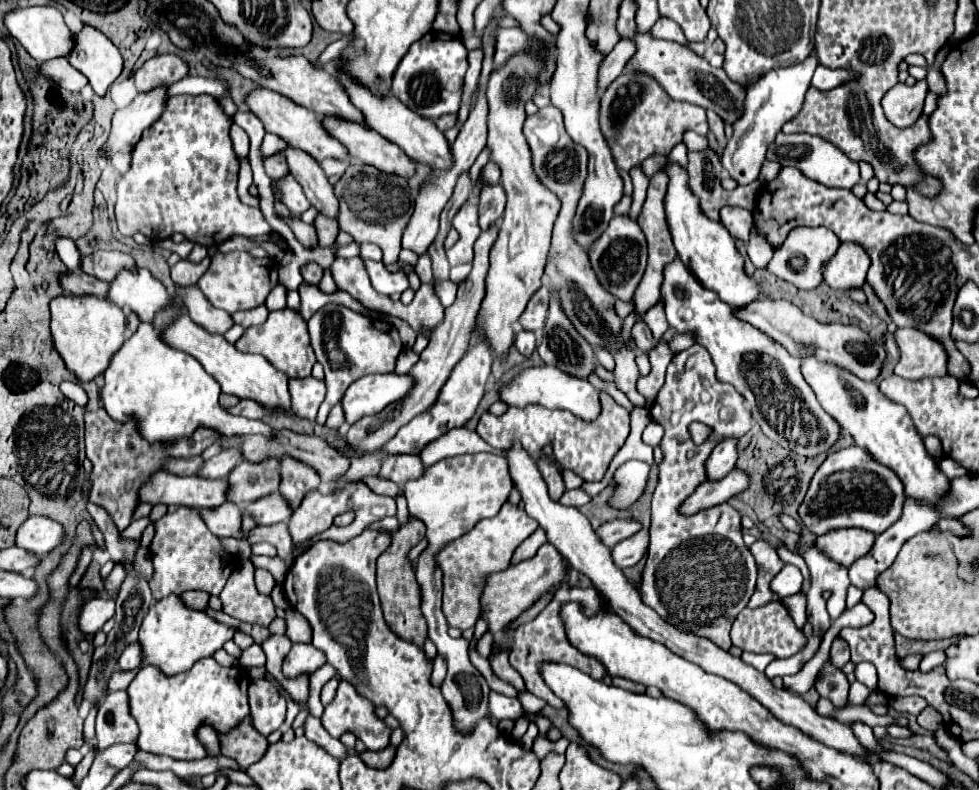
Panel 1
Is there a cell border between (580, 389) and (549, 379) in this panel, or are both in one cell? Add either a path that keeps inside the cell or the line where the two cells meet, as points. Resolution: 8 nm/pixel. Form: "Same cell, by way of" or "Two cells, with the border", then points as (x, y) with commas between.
Same cell, by way of (565, 389)

